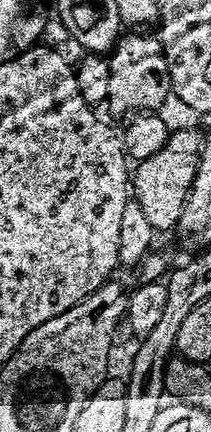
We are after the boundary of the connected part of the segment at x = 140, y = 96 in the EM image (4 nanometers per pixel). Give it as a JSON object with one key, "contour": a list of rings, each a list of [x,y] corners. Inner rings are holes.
{"contour":[[[127,32],[115,43],[115,49],[109,55],[109,92],[105,103],[106,109],[111,109],[111,114],[119,118],[122,114],[135,116],[140,112],[162,111],[163,101],[171,94],[171,77],[169,64],[163,55],[163,45],[158,37],[151,32]]]}

